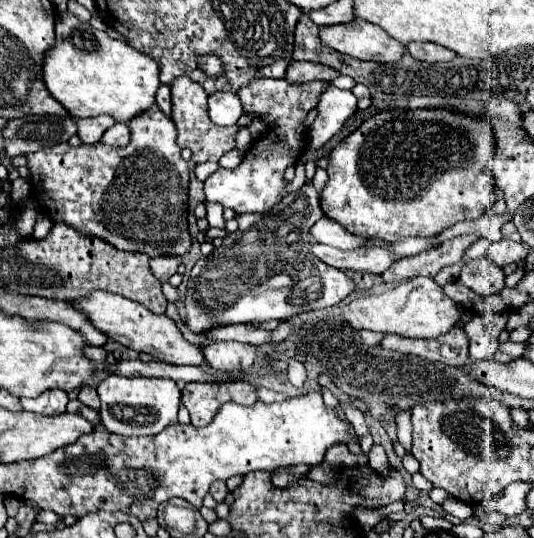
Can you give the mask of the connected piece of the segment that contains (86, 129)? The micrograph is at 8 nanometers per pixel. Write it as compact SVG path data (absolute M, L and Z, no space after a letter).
M98 116L98 118L80 118L76 120L78 126L78 136L82 142L90 144L90 142L98 142L102 138L102 134L114 124L114 118L110 116Z

